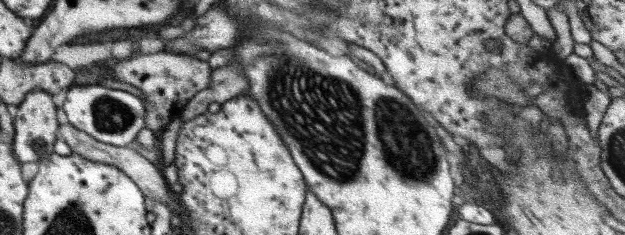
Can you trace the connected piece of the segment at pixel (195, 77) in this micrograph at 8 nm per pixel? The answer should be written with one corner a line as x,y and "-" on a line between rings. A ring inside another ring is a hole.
159,51
146,55
139,53
125,60
118,60
111,68
109,78
128,83
141,91
144,95
141,103
143,103
145,128
157,134
179,115
195,93
208,86
210,70
207,62
189,54

